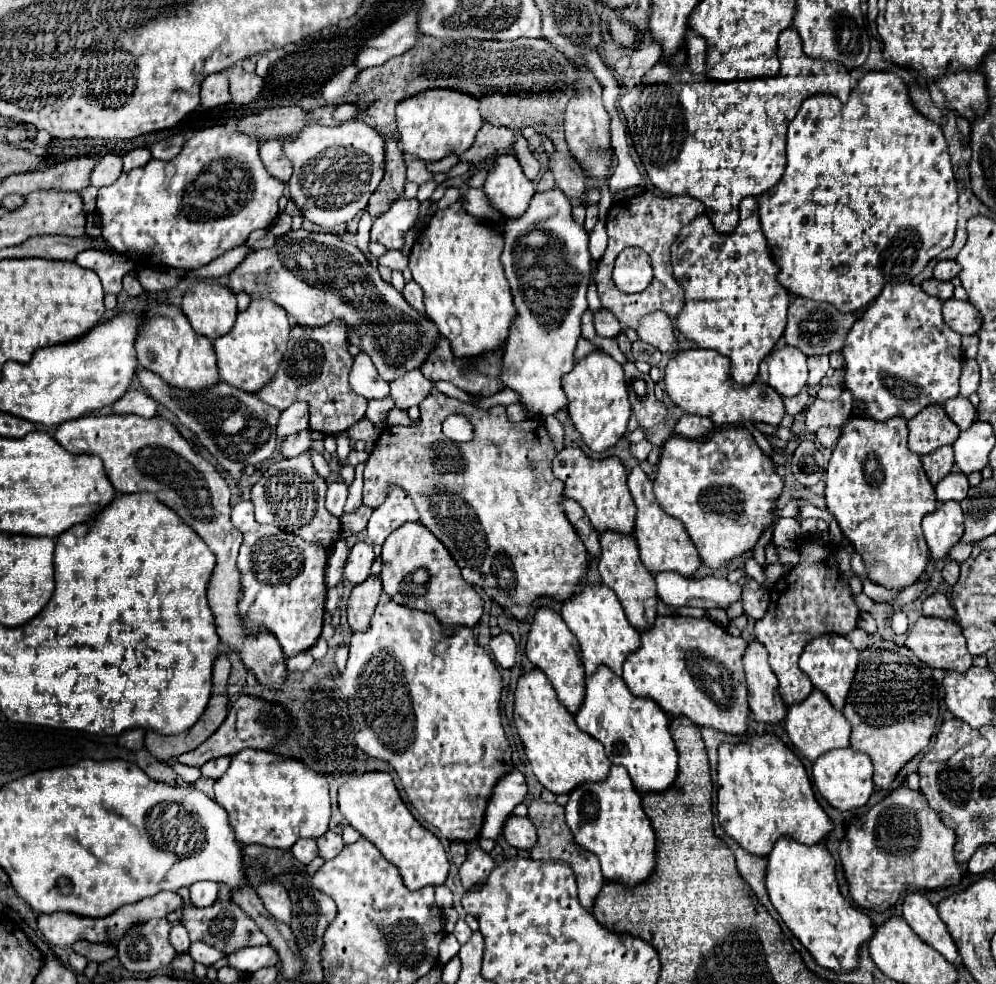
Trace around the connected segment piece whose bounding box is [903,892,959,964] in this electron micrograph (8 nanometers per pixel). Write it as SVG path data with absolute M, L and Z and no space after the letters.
M913 892L913 894L905 896L905 900L903 900L903 918L907 920L907 924L913 928L913 932L923 942L933 946L949 962L955 964L959 960L957 946L955 946L947 926L939 918L937 908L923 894Z

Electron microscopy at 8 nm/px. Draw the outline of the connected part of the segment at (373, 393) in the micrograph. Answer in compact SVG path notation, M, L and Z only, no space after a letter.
M363 352L353 358L353 368L349 372L349 384L355 394L367 400L389 396L389 384L377 374L371 358Z

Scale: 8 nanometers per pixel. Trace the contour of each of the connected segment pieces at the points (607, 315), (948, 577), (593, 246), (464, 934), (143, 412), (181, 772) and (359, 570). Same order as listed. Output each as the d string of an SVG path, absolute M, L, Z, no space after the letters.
M607 308L593 312L593 324L595 324L597 334L605 336L605 338L615 338L615 334L619 334L619 330L621 330L617 318Z
M945 560L945 566L943 566L941 574L943 574L943 580L945 580L949 586L953 586L953 584L959 580L959 574L961 574L959 568L961 568L959 562L955 562L955 560Z
M597 220L595 228L589 234L589 252L593 260L599 260L603 256L603 250L607 248L607 232L605 232L605 222Z
M459 920L457 922L457 926L455 926L455 930L453 930L453 936L459 940L459 944L465 944L469 938L471 938L471 928L465 924L465 920Z
M127 392L111 408L113 414L137 414L143 418L153 418L157 414L157 402L143 392Z
M179 762L171 764L171 768L173 768L175 774L177 774L183 782L187 782L187 784L191 784L191 782L195 782L195 780L201 778L199 768L189 768L189 766L183 766L183 764L179 764Z
M359 540L351 546L347 564L345 564L345 580L353 582L353 584L361 584L369 578L371 574L371 564L375 560L373 554L373 546L365 540Z

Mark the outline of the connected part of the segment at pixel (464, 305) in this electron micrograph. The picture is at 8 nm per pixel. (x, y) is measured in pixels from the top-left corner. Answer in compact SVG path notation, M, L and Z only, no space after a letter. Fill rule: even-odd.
M457 200L445 210L437 210L411 248L409 268L413 280L425 292L425 314L451 342L457 356L477 356L507 340L509 326L515 318L515 306L499 260L501 252L501 232L491 230L481 218L467 214L463 200ZM449 314L459 318L459 334L453 334L447 326Z

